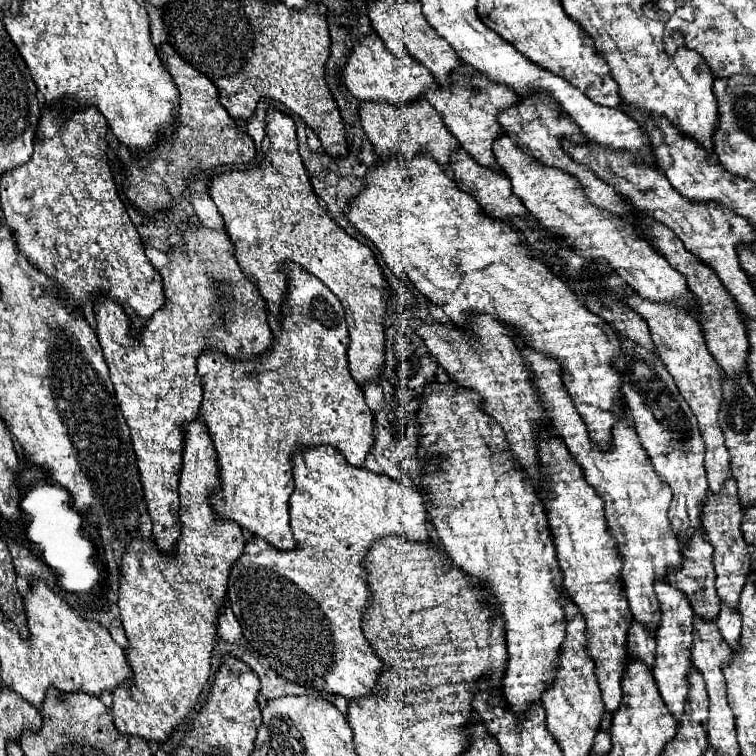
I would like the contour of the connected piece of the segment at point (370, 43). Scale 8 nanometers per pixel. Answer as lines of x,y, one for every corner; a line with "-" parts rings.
367,33
353,47
347,65
343,67
343,83
359,101
387,101
409,103
423,95
425,89
437,87
433,75
413,57
397,57
385,49
377,33

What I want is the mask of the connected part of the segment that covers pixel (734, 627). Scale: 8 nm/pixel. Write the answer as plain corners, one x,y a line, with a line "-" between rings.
721,603
719,609
719,617
717,617
717,627
721,629
725,641
729,643
731,649
737,649
739,645
739,633
741,633
741,617
737,613
737,609

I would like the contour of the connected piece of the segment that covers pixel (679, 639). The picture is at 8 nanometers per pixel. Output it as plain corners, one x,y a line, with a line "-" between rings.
659,581
655,585
659,609
661,609
661,625
655,633
657,649
655,649
655,665
653,665
653,677
659,685
659,693
663,701
667,703
669,711
675,719
681,719
685,699
687,699
687,671
691,663
691,631
693,631
693,609
689,605
689,599
679,589
673,589
667,581

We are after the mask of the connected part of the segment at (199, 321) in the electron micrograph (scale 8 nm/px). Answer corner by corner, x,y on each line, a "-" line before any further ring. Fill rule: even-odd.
197,221
197,225
189,225
185,231
181,231
179,235
179,241
169,249
169,263
165,267
159,269
161,273
161,279
163,279
163,293
165,293
165,303
163,307
149,319
149,323
145,325
145,329
141,329
139,337
137,333
131,331
131,321
125,317
125,311
121,309
121,305
105,295
99,295
93,303
93,311
95,311
95,321
97,321
97,337
99,337
99,343
101,343
101,349
103,349
103,357
107,361
107,367
109,367
109,375
111,375
111,381
115,385
115,397
119,401
119,407
121,407
121,413
125,417
125,423
129,425
129,431
131,431
131,443
133,443
133,451
135,451
135,459
137,459
137,469
139,469
139,477
141,477
141,485
143,485
143,495
145,495
145,501
147,501
147,511
151,515
151,521
153,521
153,539
157,543
157,547
163,551
163,553
171,553
173,551
173,545
177,543
177,537
179,531
181,531
181,525
179,525
179,495
177,495
177,485
179,485
179,471
181,471
181,457
183,457
183,441
181,441
181,435
185,433
181,427
189,421
193,421
193,387
191,387
191,381
193,381
193,373
195,373
195,361
199,357
199,353
203,349
217,349
229,357
253,357
255,353
263,353
271,347
271,341
273,341
273,333
271,333
271,327
267,323
267,313
265,313
265,301
263,297
259,295
259,289
245,277
245,273
241,271
235,255
233,255
233,245
227,237
227,233
223,229
207,229
201,221

